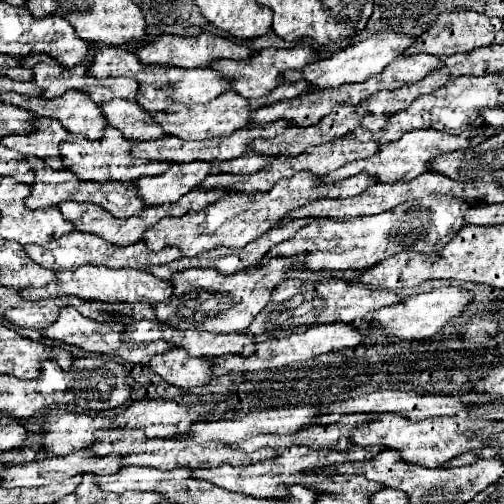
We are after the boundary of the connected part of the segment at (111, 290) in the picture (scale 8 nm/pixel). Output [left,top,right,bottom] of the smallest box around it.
[21,266,173,302]

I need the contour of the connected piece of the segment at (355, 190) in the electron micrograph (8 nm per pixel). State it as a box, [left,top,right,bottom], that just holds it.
[143,170,373,256]

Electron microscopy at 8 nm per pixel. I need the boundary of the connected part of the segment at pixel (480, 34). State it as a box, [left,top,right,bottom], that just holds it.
[405,10,501,56]

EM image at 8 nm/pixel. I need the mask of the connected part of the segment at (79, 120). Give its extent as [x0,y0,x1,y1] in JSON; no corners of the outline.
[3,90,107,140]

